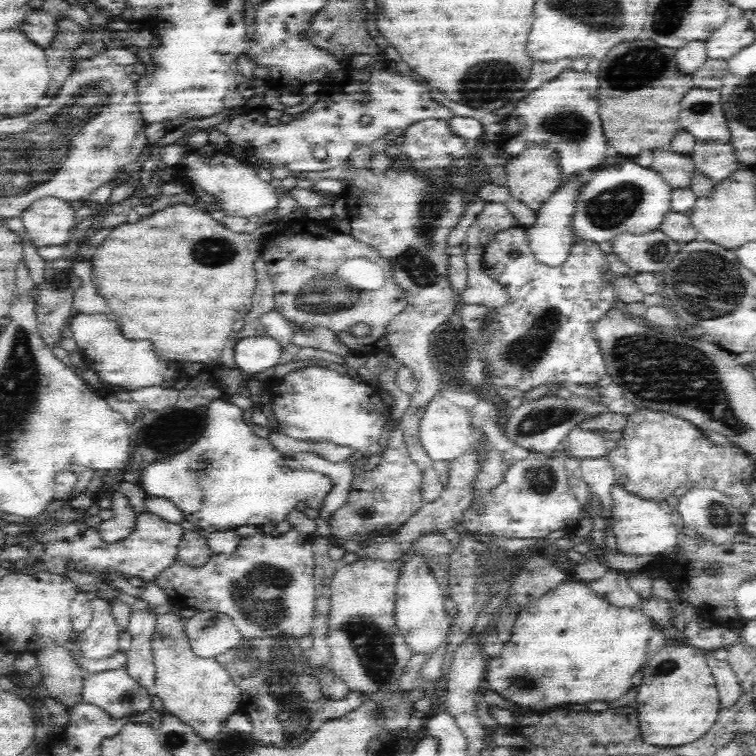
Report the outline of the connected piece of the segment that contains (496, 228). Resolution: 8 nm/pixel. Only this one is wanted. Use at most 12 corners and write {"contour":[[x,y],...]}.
{"contour":[[486,202],[475,222],[482,251],[497,232],[517,226],[506,205]]}

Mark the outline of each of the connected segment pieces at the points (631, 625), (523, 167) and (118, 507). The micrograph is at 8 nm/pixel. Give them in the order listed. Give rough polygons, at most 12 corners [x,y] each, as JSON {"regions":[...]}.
{"regions":[[[580,580],[530,602],[488,662],[528,712],[614,702],[656,624]],[[528,148],[510,159],[510,194],[540,210],[565,179],[557,154]],[[110,491],[114,516],[97,526],[107,544],[128,538],[138,524],[128,498]]]}

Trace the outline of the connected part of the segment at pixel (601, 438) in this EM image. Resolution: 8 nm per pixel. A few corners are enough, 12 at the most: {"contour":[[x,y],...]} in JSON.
{"contour":[[574,427],[566,452],[581,460],[609,452],[602,432]]}

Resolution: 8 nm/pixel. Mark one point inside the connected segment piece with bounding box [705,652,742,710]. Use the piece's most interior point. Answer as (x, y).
(727, 684)

